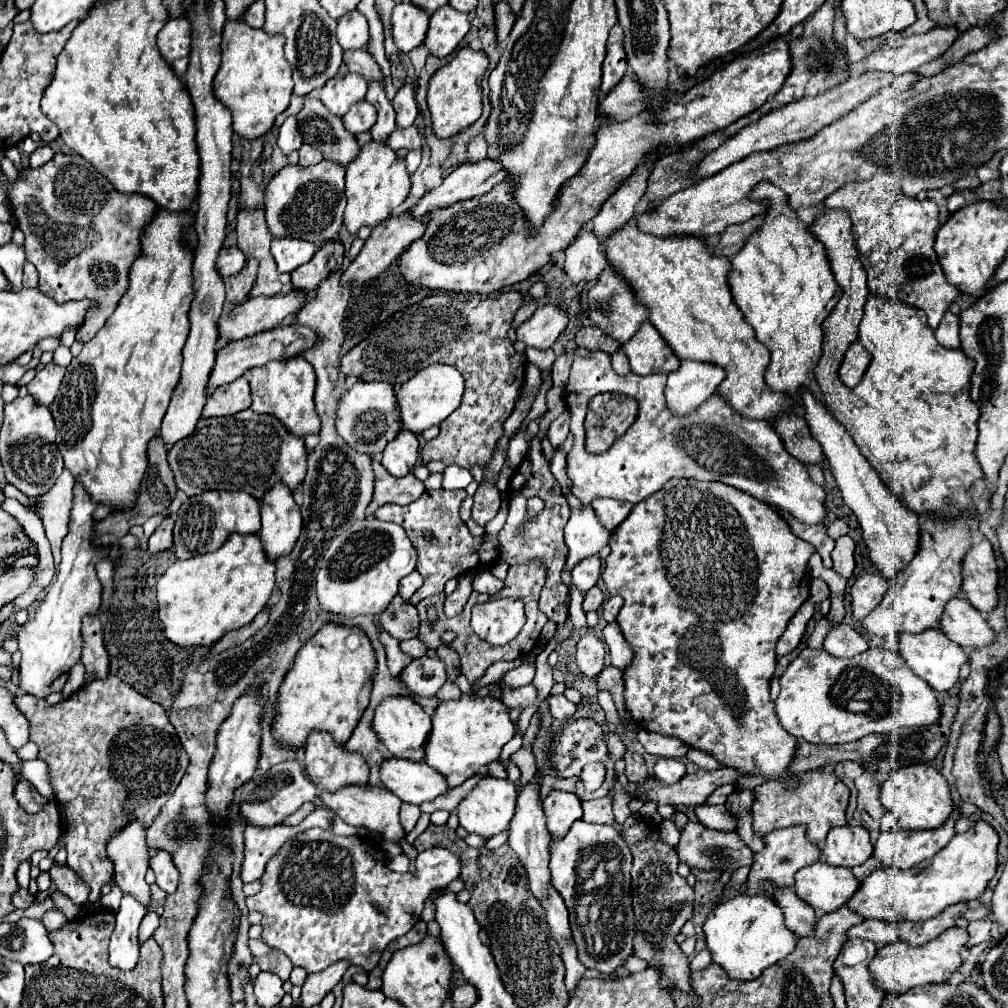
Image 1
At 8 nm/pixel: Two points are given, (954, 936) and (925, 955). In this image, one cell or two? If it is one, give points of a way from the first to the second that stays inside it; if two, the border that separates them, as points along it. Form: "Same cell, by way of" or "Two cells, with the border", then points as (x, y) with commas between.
Same cell, by way of (940, 951)

